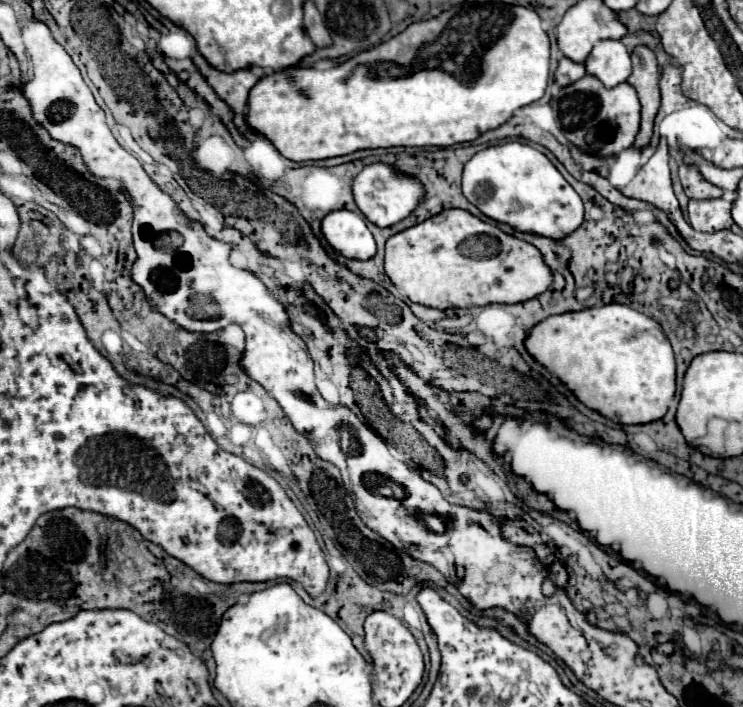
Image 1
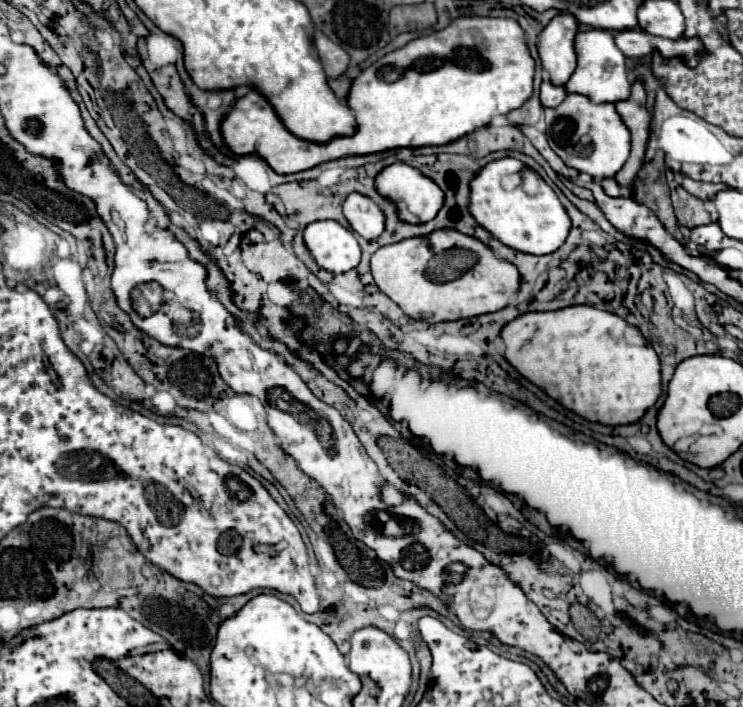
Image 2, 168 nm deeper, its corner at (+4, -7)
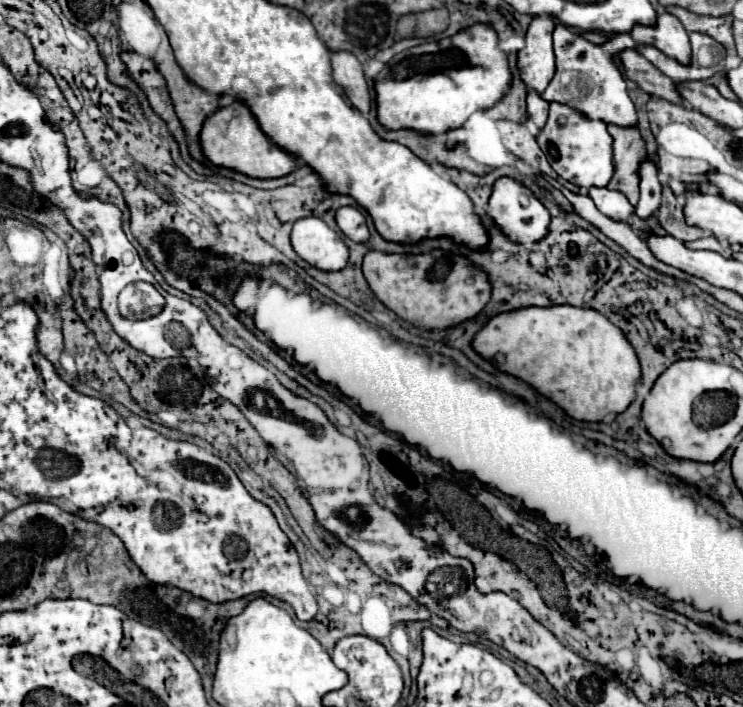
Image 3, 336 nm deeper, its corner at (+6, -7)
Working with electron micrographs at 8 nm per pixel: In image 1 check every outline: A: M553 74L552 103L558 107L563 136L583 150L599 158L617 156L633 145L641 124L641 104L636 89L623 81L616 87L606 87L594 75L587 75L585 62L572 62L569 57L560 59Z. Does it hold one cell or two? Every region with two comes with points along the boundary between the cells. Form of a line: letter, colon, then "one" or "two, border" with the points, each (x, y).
A: two, border (586, 74), (566, 86), (556, 84)

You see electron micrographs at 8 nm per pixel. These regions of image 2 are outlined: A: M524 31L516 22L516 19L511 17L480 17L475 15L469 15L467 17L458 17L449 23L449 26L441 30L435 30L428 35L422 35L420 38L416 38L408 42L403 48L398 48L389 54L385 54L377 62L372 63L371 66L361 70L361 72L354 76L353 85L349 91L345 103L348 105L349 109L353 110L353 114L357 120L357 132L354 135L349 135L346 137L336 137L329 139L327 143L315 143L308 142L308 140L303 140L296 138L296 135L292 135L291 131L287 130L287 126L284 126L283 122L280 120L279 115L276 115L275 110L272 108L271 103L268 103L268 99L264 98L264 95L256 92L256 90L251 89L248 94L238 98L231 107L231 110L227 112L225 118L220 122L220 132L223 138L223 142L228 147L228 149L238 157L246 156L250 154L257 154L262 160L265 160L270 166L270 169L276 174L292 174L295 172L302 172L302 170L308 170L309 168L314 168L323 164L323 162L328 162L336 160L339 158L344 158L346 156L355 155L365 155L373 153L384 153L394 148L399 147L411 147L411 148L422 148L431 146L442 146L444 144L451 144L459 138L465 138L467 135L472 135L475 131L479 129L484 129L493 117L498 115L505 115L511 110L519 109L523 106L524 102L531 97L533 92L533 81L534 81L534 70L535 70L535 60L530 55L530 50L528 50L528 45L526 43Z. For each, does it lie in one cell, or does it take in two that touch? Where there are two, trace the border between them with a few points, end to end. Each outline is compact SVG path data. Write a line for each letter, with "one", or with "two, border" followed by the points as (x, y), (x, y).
A: one

